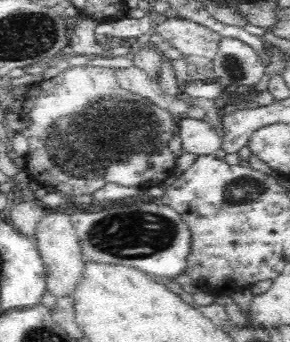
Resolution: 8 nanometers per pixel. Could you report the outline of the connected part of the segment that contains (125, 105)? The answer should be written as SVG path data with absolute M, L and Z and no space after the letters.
M69 67L53 79L37 83L27 91L20 115L27 121L23 136L30 146L24 170L30 181L45 188L53 187L59 192L79 197L84 193L93 194L107 183L147 188L173 175L176 159L169 150L169 143L177 127L174 116L151 100L117 84L117 77L109 67Z

